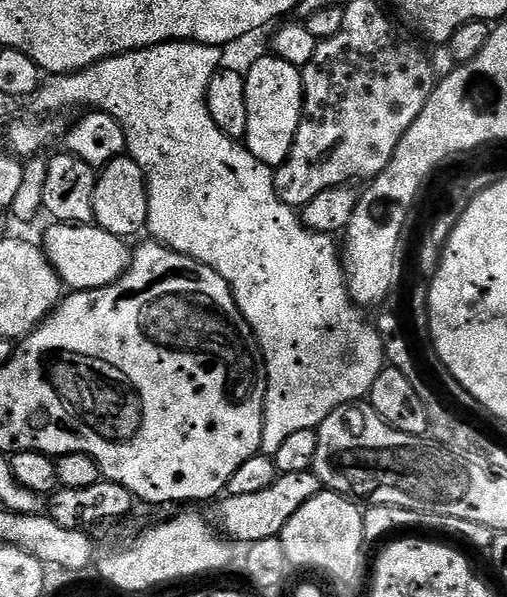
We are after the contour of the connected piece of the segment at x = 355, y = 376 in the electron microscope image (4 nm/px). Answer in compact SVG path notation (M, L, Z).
M170 40L168 44L158 44L152 48L143 48L140 52L126 52L117 54L113 58L105 58L93 66L81 69L80 72L68 72L66 76L48 75L40 83L39 91L33 97L33 103L39 114L55 114L51 112L63 112L66 108L81 108L80 110L94 110L107 112L120 123L124 130L126 151L132 160L136 160L141 166L143 177L147 180L147 226L146 231L150 239L158 240L167 248L177 250L221 274L225 282L231 287L233 298L241 310L241 314L249 322L249 326L255 335L255 341L259 344L259 350L263 354L263 369L267 372L267 393L265 394L265 406L263 407L263 447L262 455L274 457L277 450L281 450L286 440L297 430L318 429L320 424L337 410L346 404L353 404L370 397L371 388L377 382L377 378L383 373L387 364L387 351L383 345L383 339L378 327L367 321L367 316L360 305L354 303L347 289L347 276L343 272L343 257L337 247L336 237L326 236L320 232L310 232L303 225L300 213L291 208L277 194L275 189L275 173L267 165L249 151L242 143L230 140L221 130L217 130L217 122L209 115L207 105L207 91L213 74L218 72L223 60L224 49L210 44L194 44L192 40Z

